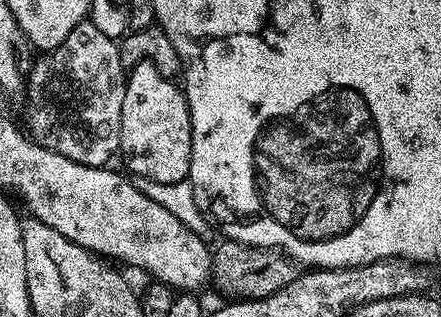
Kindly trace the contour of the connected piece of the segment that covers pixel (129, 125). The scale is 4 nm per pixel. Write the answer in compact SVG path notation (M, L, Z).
M139 64L127 73L124 81L126 94L122 98L119 155L128 163L132 176L150 178L154 182L182 182L188 179L192 161L192 119L190 106L184 97L183 87L175 79L163 76L153 64Z

